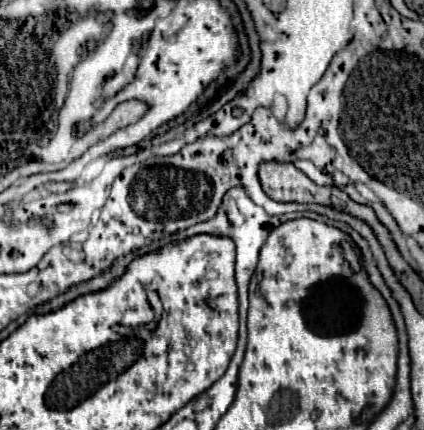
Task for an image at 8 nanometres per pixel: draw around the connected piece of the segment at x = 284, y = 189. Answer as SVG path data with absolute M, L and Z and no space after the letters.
M262 163L260 185L264 193L280 203L320 203L348 213L350 197L338 187L318 187L292 163Z

